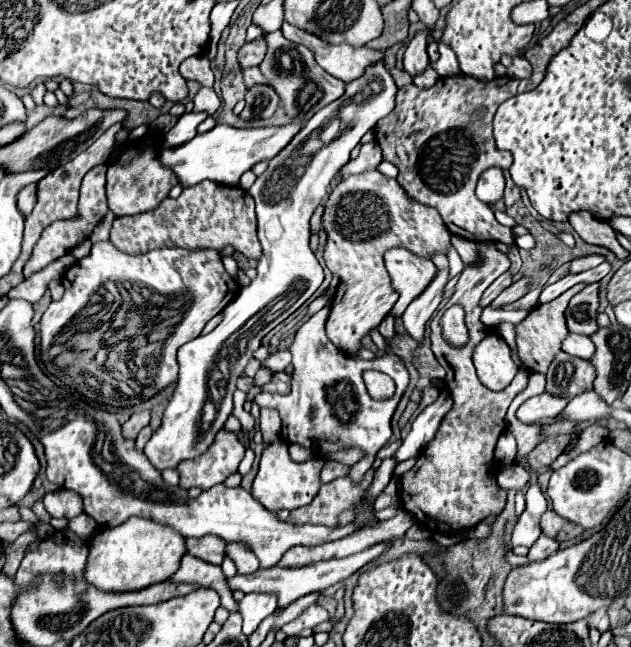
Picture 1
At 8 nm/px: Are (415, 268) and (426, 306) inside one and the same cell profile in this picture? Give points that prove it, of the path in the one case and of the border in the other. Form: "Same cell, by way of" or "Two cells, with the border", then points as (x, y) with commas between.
Two cells, with the border (402, 317), (402, 314), (414, 301), (414, 298), (417, 298), (423, 292), (423, 289), (426, 289), (426, 286), (434, 279), (437, 269)

